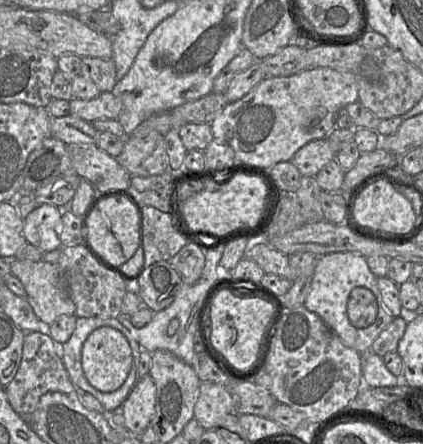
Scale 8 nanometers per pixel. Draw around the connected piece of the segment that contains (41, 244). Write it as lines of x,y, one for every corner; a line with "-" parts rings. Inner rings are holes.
53,204
38,205
24,218
23,235
27,243
50,252
62,249
60,229
63,209

